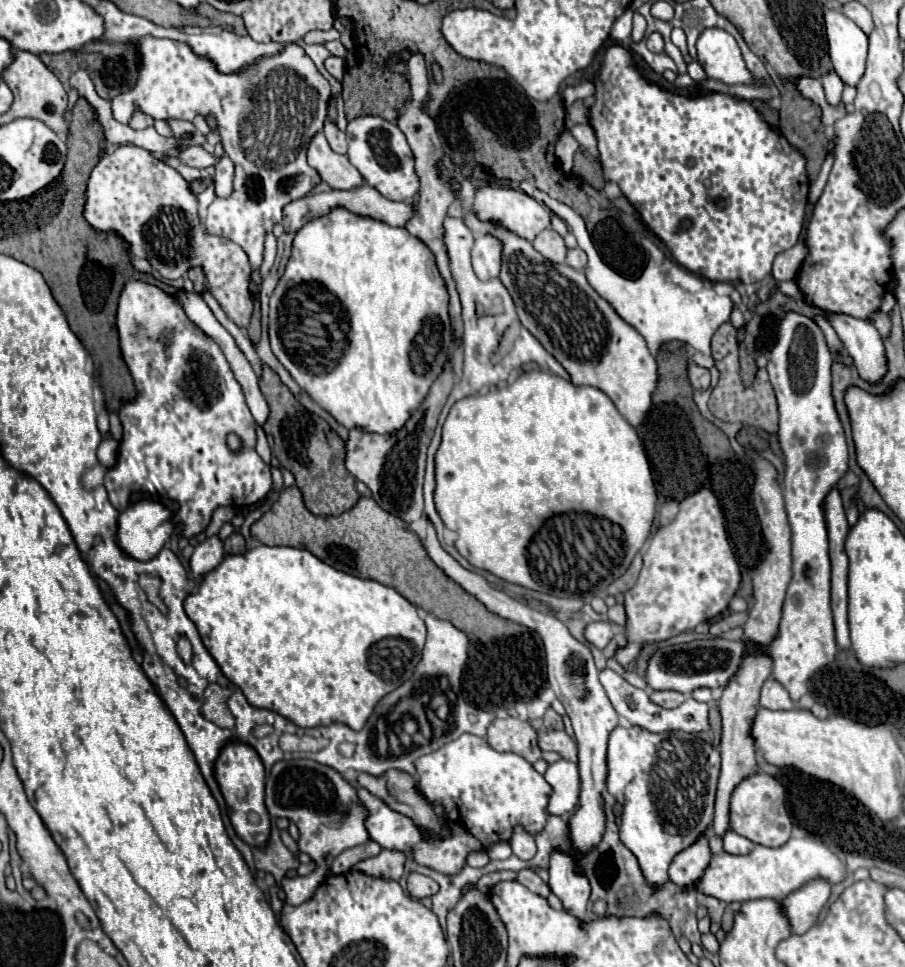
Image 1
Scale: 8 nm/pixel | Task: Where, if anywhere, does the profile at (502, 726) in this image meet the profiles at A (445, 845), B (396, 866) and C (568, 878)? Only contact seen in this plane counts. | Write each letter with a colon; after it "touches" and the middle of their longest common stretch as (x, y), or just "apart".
A: touches (507, 752)
B: apart
C: apart

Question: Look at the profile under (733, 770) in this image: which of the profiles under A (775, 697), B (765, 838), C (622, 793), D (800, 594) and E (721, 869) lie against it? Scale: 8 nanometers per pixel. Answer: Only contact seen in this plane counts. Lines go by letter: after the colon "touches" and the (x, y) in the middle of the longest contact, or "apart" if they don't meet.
A: touches (760, 691)
B: touches (732, 794)
C: touches (715, 790)
D: touches (771, 661)
E: apart

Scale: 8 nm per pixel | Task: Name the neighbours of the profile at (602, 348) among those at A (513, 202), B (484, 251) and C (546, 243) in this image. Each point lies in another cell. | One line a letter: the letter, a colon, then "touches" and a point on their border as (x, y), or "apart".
A: touches (497, 225)
B: touches (502, 247)
C: touches (543, 255)

